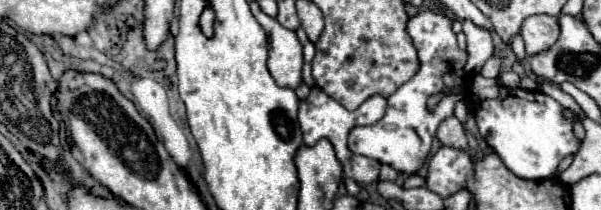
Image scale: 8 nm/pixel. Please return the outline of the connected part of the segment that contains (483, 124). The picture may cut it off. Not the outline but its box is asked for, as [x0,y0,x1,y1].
[474,93,580,179]

